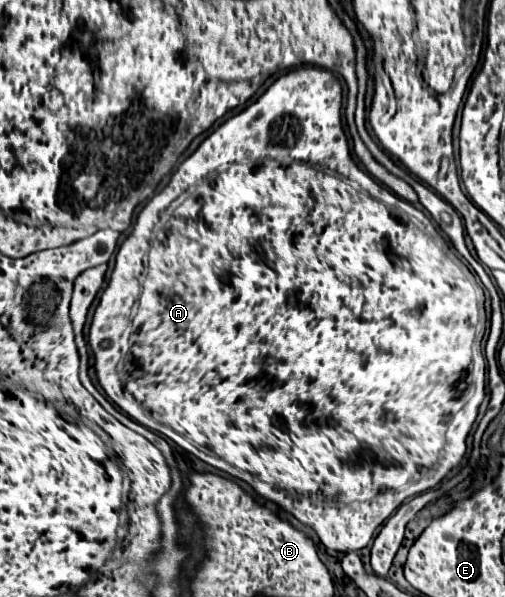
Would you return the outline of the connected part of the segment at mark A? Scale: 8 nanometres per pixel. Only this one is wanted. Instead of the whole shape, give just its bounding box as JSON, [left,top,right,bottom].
[87,67,487,553]

